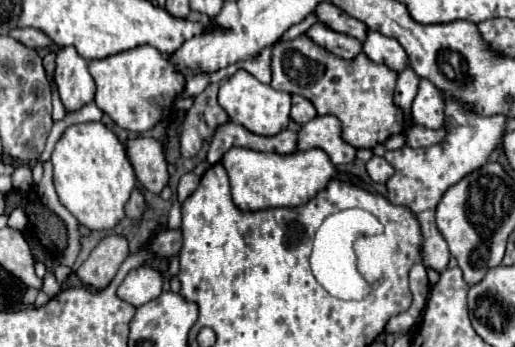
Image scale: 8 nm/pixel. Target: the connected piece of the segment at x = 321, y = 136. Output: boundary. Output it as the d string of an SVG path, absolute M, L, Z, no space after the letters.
M318 115L312 121L308 121L306 125L302 125L298 131L296 143L298 143L300 151L314 149L314 147L324 149L334 165L352 163L356 157L356 149L342 141L340 123L332 115L322 115L322 117Z

